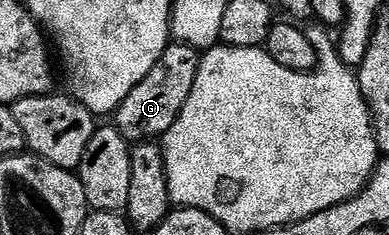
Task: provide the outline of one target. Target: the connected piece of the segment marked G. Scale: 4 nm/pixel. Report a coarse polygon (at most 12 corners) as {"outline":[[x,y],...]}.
{"outline":[[171,42],[113,112],[133,145],[172,129],[192,93],[199,48]]}

